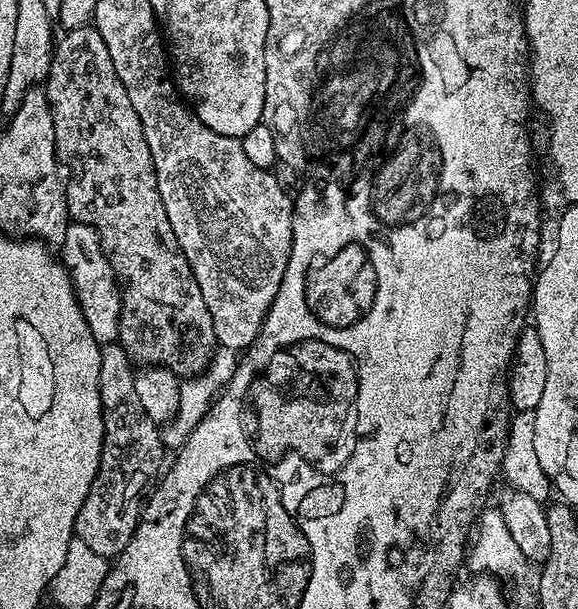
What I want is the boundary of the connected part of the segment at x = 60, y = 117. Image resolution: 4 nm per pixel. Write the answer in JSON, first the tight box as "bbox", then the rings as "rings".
{"bbox":[45,24,217,380],"rings":[[[88,24],[86,26],[78,26],[72,30],[66,31],[58,39],[55,45],[55,53],[51,55],[51,67],[45,79],[45,89],[47,91],[47,100],[49,108],[51,109],[51,119],[53,120],[53,136],[55,137],[55,154],[58,156],[62,169],[65,171],[65,210],[69,215],[71,222],[80,222],[81,224],[89,224],[97,232],[99,243],[103,245],[103,254],[109,260],[111,271],[121,287],[121,297],[119,300],[119,337],[117,339],[127,357],[131,359],[132,363],[138,364],[140,367],[145,366],[165,366],[173,368],[175,373],[179,375],[180,379],[191,380],[199,376],[203,369],[211,362],[211,357],[214,356],[215,350],[217,351],[217,343],[215,341],[215,333],[213,332],[213,316],[209,316],[209,308],[205,304],[205,296],[201,296],[201,288],[197,284],[197,280],[193,276],[193,272],[189,268],[189,260],[185,260],[185,252],[181,252],[181,248],[177,244],[177,236],[173,236],[173,224],[169,224],[169,216],[165,216],[165,204],[161,204],[161,192],[157,188],[157,172],[153,168],[153,156],[149,152],[149,144],[145,144],[145,132],[141,128],[141,120],[137,120],[137,112],[133,112],[133,103],[129,100],[129,92],[125,92],[125,84],[121,84],[121,76],[117,76],[117,68],[113,68],[113,59],[109,56],[109,48],[105,48],[105,40],[101,40],[101,32],[95,30],[94,25]]]}

